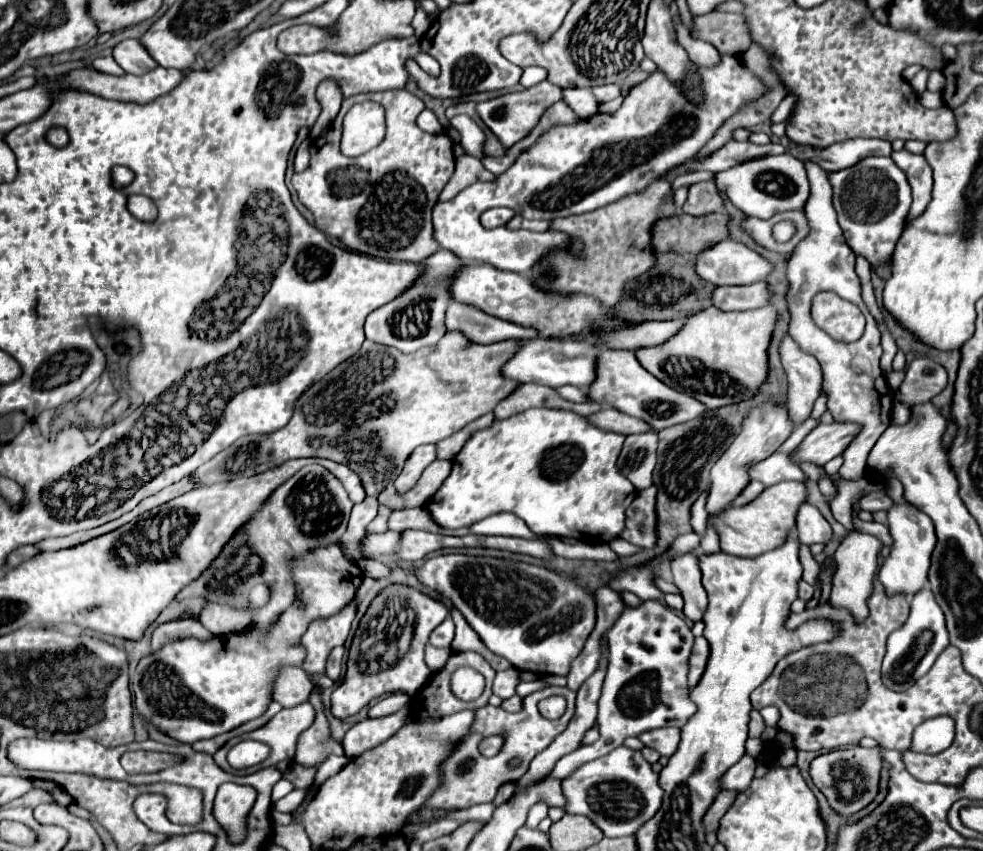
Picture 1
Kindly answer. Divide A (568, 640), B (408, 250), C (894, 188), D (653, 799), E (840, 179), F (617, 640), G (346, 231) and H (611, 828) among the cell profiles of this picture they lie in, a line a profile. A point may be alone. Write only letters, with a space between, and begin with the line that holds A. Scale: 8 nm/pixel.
A
B G
C E
D H
F

